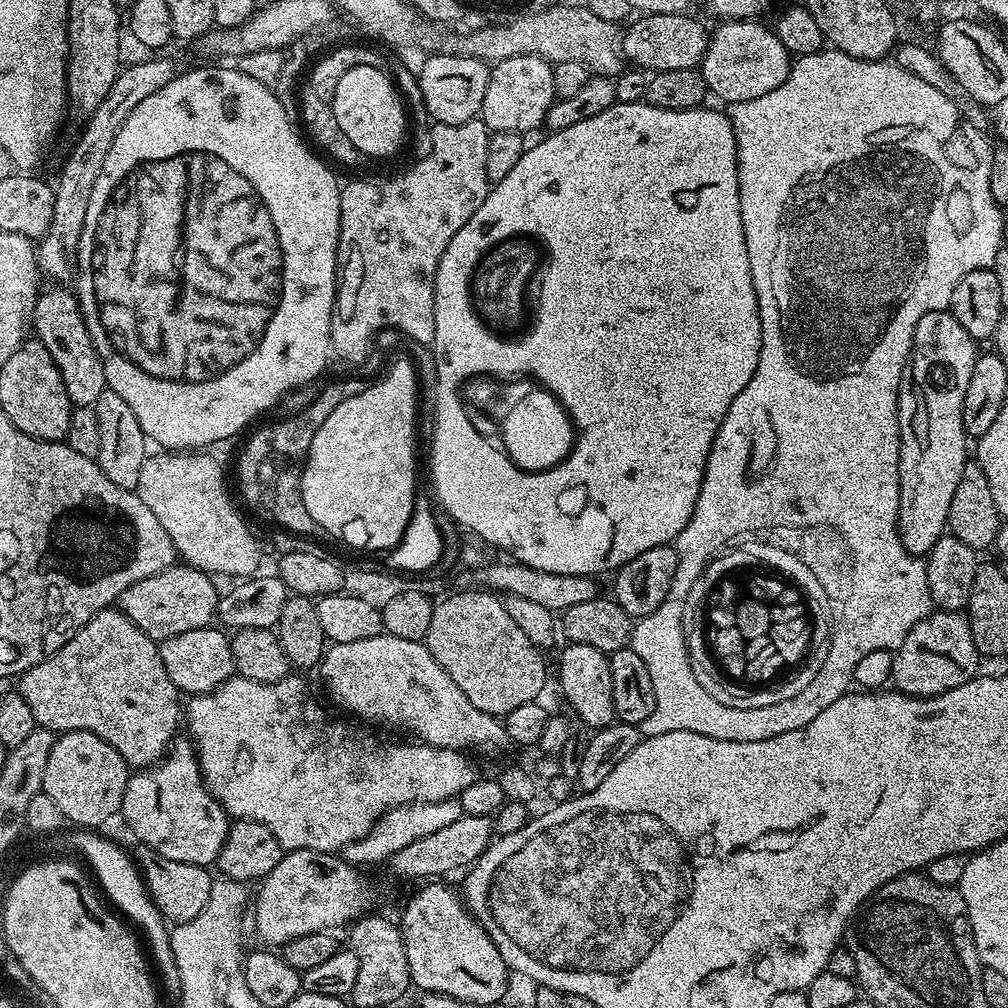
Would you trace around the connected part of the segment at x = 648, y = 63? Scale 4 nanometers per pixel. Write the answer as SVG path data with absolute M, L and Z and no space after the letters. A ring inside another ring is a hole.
M649 12L641 15L641 20L633 19L622 32L625 61L652 72L699 69L708 49L710 32L707 27L704 29L702 21L688 15L684 12Z

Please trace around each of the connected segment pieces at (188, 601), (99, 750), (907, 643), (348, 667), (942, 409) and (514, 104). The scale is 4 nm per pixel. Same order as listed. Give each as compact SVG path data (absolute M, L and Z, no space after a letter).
M187 566L165 568L150 578L134 582L121 594L120 611L125 612L134 626L159 642L174 634L186 634L186 630L207 628L213 623L218 603L217 581L209 573Z
M86 730L62 732L46 761L42 792L54 800L65 821L73 820L72 824L81 829L96 830L99 824L107 825L119 813L129 775L130 769L122 756L98 734Z
M933 610L906 634L892 657L893 685L908 696L939 696L951 688L960 688L981 671L982 657L974 646L968 618L964 612Z
M381 634L374 638L362 638L362 642L332 644L318 665L318 673L324 679L328 692L348 712L361 721L377 720L380 724L393 724L396 728L412 728L417 741L439 748L458 748L476 752L500 752L509 747L510 741L503 723L497 717L486 714L458 690L454 678L438 666L430 654L427 643Z
M948 310L922 314L912 332L912 353L908 355L904 377L900 379L896 415L900 427L900 513L896 526L900 530L902 546L906 546L911 556L927 557L934 542L945 535L954 489L958 486L958 478L962 478L964 465L970 460L970 440L962 422L962 406L970 374L974 374L976 365L978 349L975 347L972 337L958 326Z
M515 56L506 58L502 62L492 64L488 74L488 85L486 86L486 98L482 98L479 119L484 121L489 133L493 132L518 132L529 134L537 127L543 125L550 106L557 100L554 90L554 74L552 65L547 60L537 56Z

